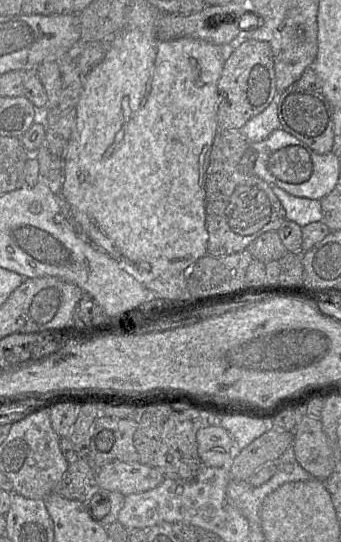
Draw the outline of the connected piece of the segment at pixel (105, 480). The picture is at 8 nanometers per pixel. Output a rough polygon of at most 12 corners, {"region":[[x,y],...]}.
{"region":[[113,461],[97,469],[100,490],[124,496],[165,479],[140,462]]}

